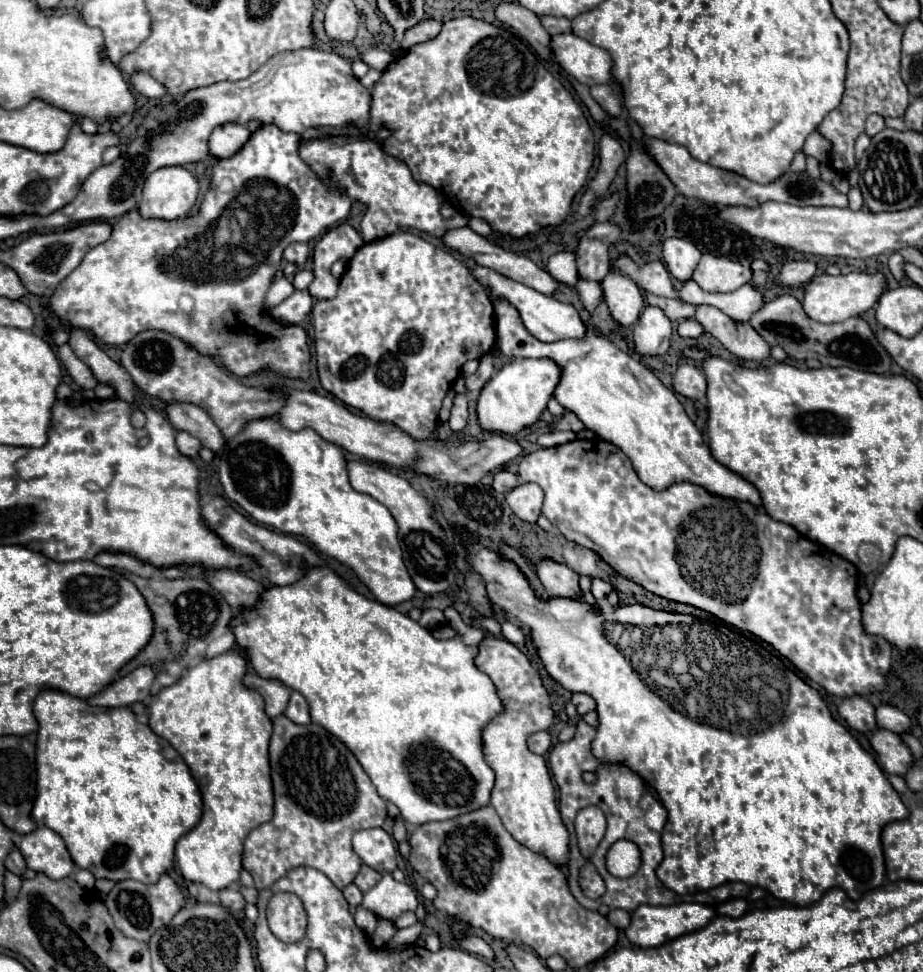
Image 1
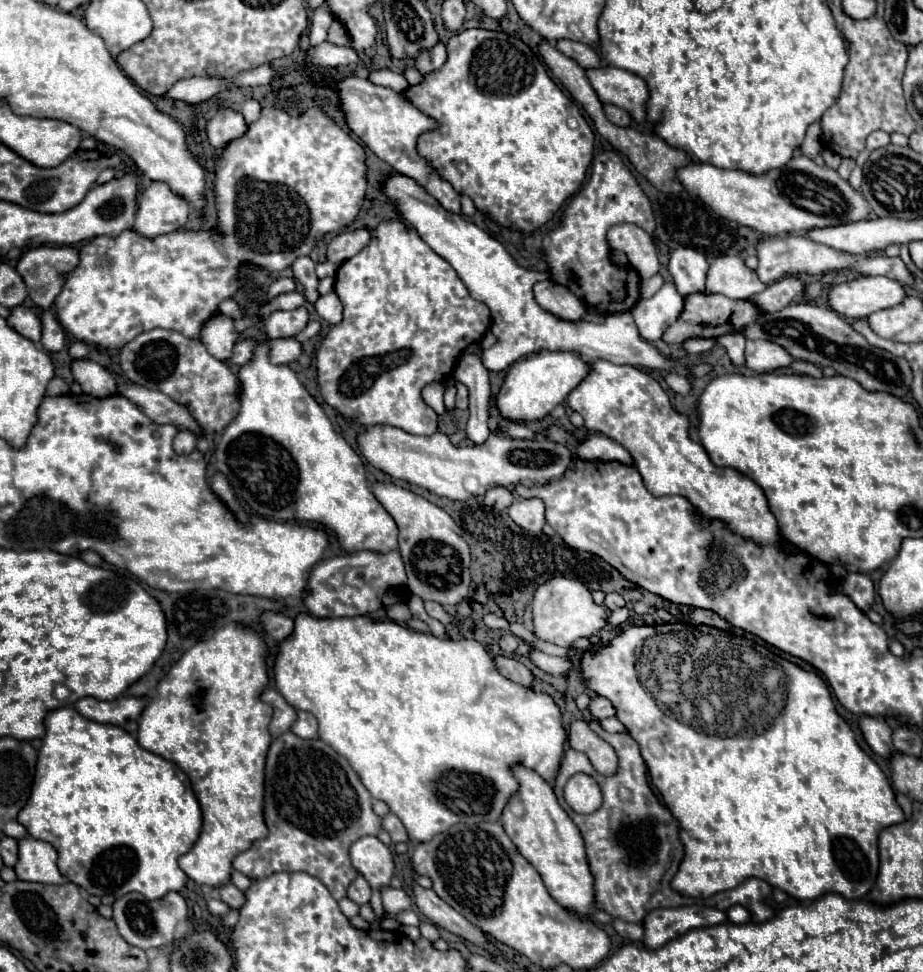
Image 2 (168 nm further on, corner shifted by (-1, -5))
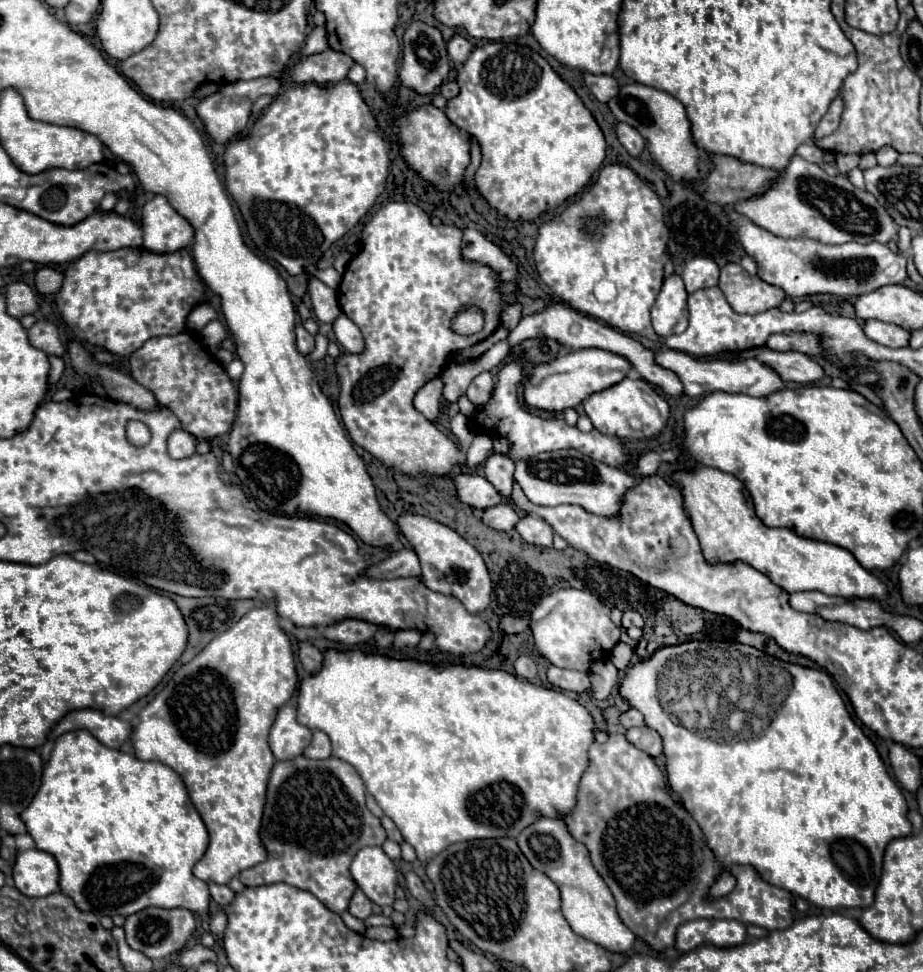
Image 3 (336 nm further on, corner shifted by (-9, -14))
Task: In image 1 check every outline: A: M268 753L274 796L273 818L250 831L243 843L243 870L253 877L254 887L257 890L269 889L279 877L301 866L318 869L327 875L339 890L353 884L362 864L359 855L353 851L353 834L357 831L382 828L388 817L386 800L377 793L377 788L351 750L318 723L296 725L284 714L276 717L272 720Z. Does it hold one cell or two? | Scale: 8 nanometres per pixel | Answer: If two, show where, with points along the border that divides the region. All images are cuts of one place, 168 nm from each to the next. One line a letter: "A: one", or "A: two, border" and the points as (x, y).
A: one

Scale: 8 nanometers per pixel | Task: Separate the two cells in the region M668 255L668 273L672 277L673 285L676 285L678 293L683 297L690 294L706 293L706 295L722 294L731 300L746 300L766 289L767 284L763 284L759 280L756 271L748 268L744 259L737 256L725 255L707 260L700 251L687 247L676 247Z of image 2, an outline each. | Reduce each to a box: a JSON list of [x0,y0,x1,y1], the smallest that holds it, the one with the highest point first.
[[668,247,710,297],[705,256,767,300]]

